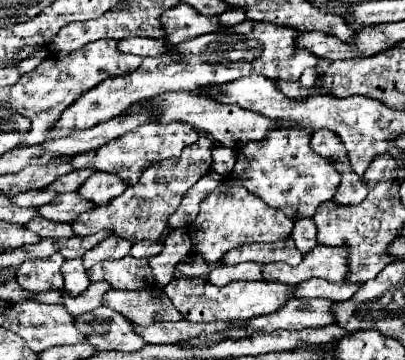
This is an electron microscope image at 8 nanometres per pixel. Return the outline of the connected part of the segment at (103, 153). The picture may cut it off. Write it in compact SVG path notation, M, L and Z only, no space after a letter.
M151 121L147 125L137 127L135 131L129 131L121 137L117 137L113 143L105 143L93 151L85 151L81 155L73 155L71 163L73 169L85 169L91 167L95 171L109 171L109 173L117 173L119 177L123 177L129 185L137 183L141 171L153 163L159 163L163 159L171 159L171 157L179 157L181 149L195 143L195 139L199 137L199 133L195 131L195 127L189 127L189 123L157 123Z

